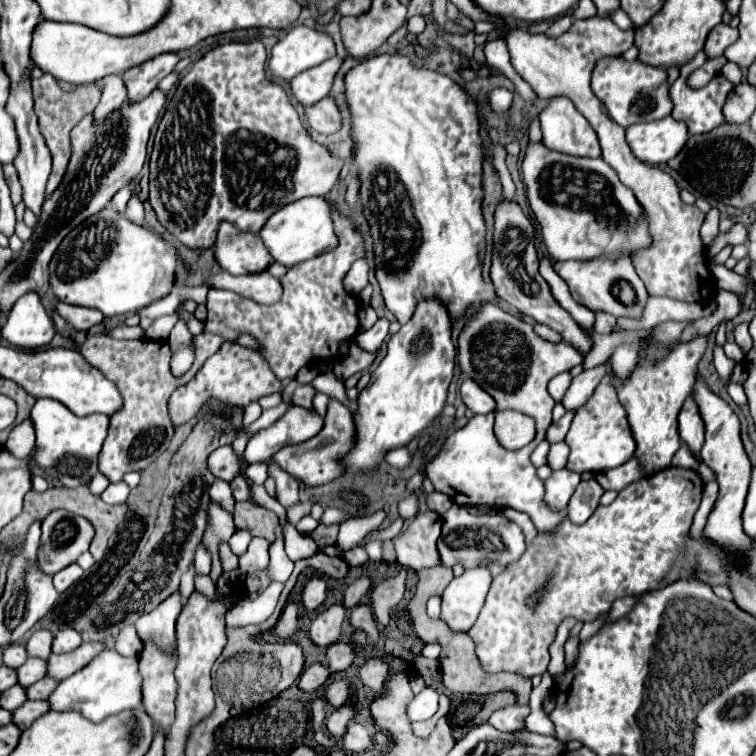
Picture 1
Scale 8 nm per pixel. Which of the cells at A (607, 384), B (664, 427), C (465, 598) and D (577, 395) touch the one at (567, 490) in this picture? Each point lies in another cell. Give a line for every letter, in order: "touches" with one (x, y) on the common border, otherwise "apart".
A: touches (572, 471)
B: apart
C: apart
D: apart

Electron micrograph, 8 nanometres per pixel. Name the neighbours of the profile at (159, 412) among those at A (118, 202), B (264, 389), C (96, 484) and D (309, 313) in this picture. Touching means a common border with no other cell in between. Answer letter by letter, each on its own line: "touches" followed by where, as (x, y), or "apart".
A: apart
B: touches (187, 382)
C: touches (104, 476)
D: touches (214, 334)

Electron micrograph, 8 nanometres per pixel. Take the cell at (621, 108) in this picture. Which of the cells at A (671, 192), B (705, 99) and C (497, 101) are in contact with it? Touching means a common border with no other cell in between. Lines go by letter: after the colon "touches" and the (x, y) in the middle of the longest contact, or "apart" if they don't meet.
A: touches (598, 97)
B: touches (671, 101)
C: apart

